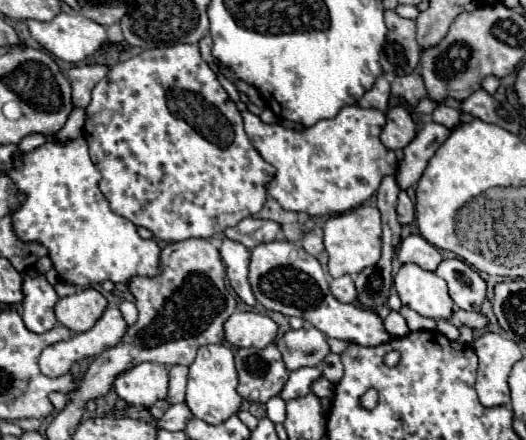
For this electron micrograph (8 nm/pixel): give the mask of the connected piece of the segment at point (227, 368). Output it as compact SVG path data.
M206 344L198 348L196 360L190 364L188 388L186 388L186 404L192 414L208 424L222 424L230 416L238 414L242 406L242 396L236 392L238 372L234 366L234 350L228 344Z

